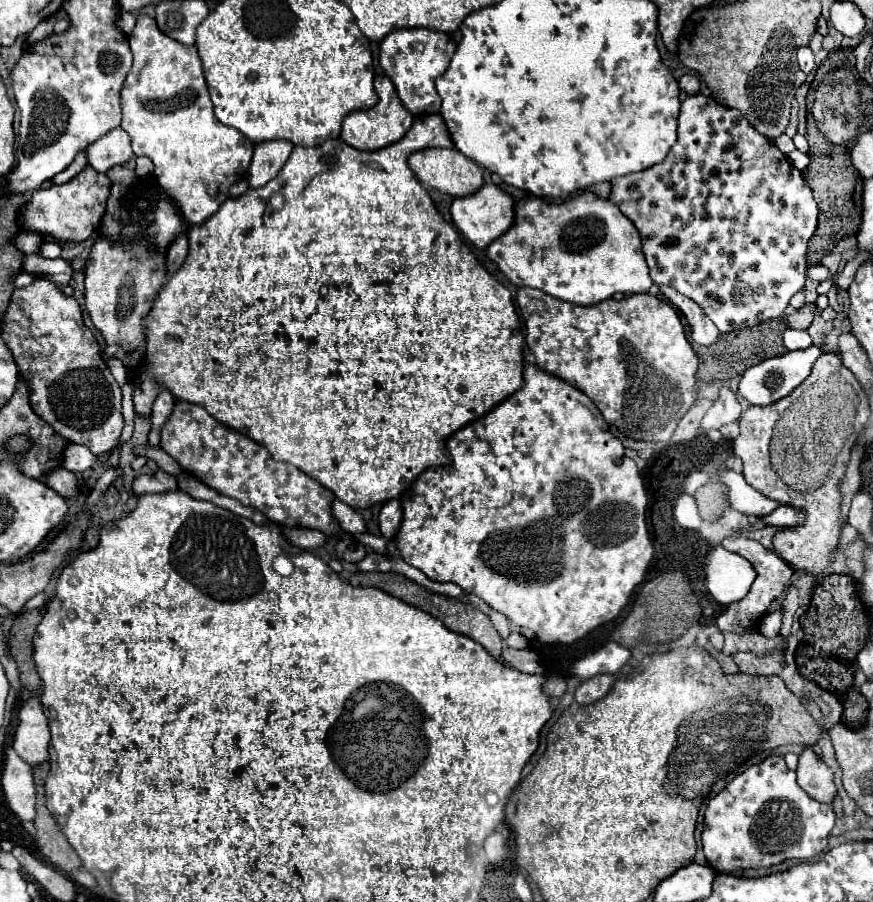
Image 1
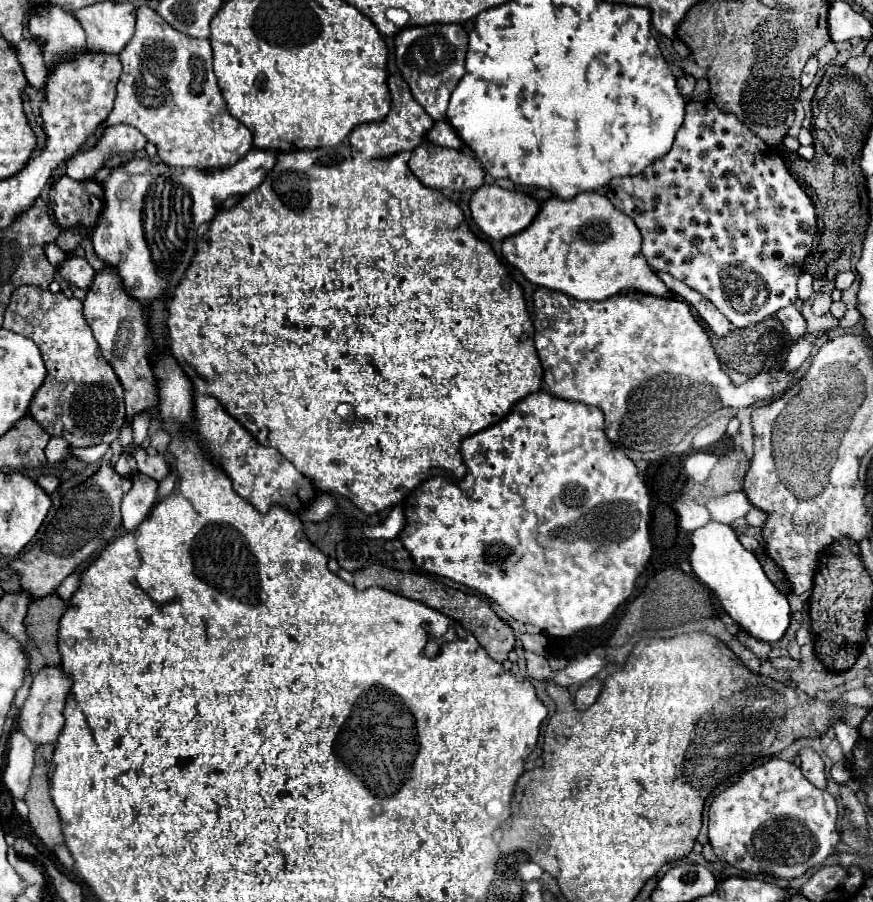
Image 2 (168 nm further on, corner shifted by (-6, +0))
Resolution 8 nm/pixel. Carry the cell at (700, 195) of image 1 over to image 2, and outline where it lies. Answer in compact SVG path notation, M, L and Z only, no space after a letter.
M692 100L686 104L686 118L684 124L680 126L674 146L668 152L668 158L664 158L664 162L656 162L656 166L648 166L648 170L644 170L644 174L638 174L636 178L614 178L608 186L606 192L608 200L622 210L624 214L628 214L634 224L638 226L638 230L642 232L642 254L646 256L648 264L656 270L656 272L666 272L670 276L674 276L676 280L684 282L686 286L690 286L692 290L698 290L704 298L708 298L736 328L746 328L752 324L762 322L764 318L776 314L778 310L790 306L796 302L796 280L802 272L802 264L808 256L808 252L812 250L812 242L814 236L818 232L818 224L816 224L816 206L812 202L812 198L804 192L804 188L798 184L798 180L790 174L782 154L774 148L770 148L766 142L760 142L760 138L748 130L748 126L744 122L740 122L734 114L722 112L714 100Z

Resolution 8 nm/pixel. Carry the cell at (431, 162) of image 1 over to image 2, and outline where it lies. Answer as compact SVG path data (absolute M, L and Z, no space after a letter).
M420 144L416 150L412 150L410 160L408 160L410 170L416 174L416 178L428 186L428 188L436 188L436 190L452 190L452 192L464 192L464 190L476 190L484 184L484 168L480 166L480 162L462 152L462 150L450 150L450 148L442 148L436 144Z

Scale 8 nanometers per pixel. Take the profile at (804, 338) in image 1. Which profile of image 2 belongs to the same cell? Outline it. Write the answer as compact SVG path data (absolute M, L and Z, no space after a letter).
M788 306L788 308L780 310L780 312L776 312L776 318L782 322L782 326L784 326L790 342L798 342L798 340L802 340L808 334L806 320L796 310L796 306Z

